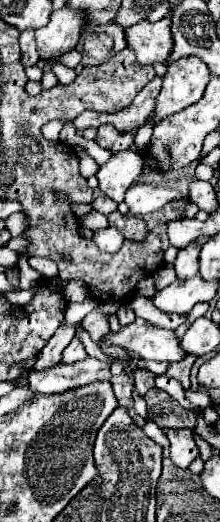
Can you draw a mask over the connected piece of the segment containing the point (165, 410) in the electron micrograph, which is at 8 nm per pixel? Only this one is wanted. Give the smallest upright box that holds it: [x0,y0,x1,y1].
[144,387,196,429]

